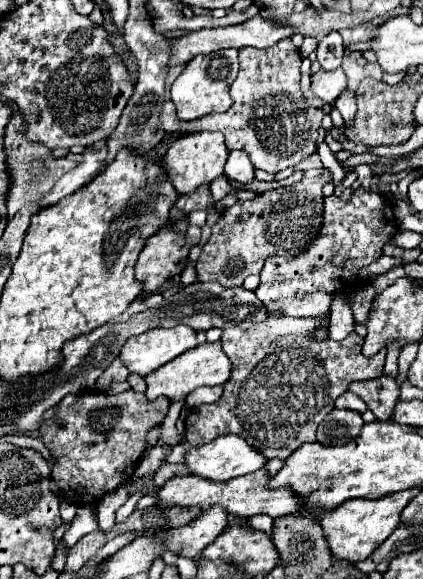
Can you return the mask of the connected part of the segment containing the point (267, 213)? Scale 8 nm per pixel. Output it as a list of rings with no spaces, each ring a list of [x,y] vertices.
[[[322,174],[316,178],[308,178],[304,176],[300,182],[286,186],[286,188],[278,188],[278,190],[270,190],[264,192],[260,198],[256,200],[238,200],[234,206],[230,206],[220,220],[212,226],[212,234],[208,238],[208,242],[202,248],[202,254],[196,262],[196,272],[198,272],[198,280],[200,282],[220,282],[222,286],[242,286],[244,278],[250,274],[260,274],[264,262],[268,256],[294,256],[300,254],[308,242],[312,242],[316,238],[316,234],[320,232],[322,226],[322,186],[330,182],[330,174]]]

